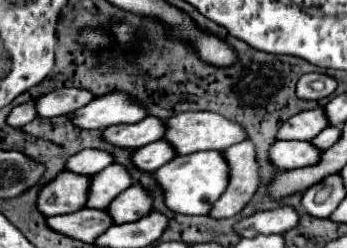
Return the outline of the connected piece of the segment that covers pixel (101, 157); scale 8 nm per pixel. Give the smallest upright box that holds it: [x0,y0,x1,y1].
[65,149,113,175]

